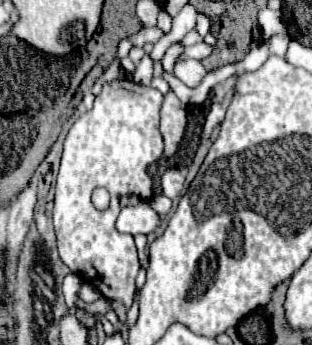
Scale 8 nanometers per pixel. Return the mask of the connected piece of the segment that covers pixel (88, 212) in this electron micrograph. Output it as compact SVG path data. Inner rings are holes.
M130 79L104 83L94 107L80 115L68 131L56 179L54 227L60 259L72 273L98 287L98 291L112 303L120 323L126 321L126 313L136 295L134 281L140 261L134 237L118 233L114 223L120 213L122 195L138 195L140 199L152 197L152 177L148 175L148 165L156 163L164 155L164 143L158 129L160 105L162 93L152 87L138 85ZM96 187L110 191L110 209L98 211L92 207L90 195Z

